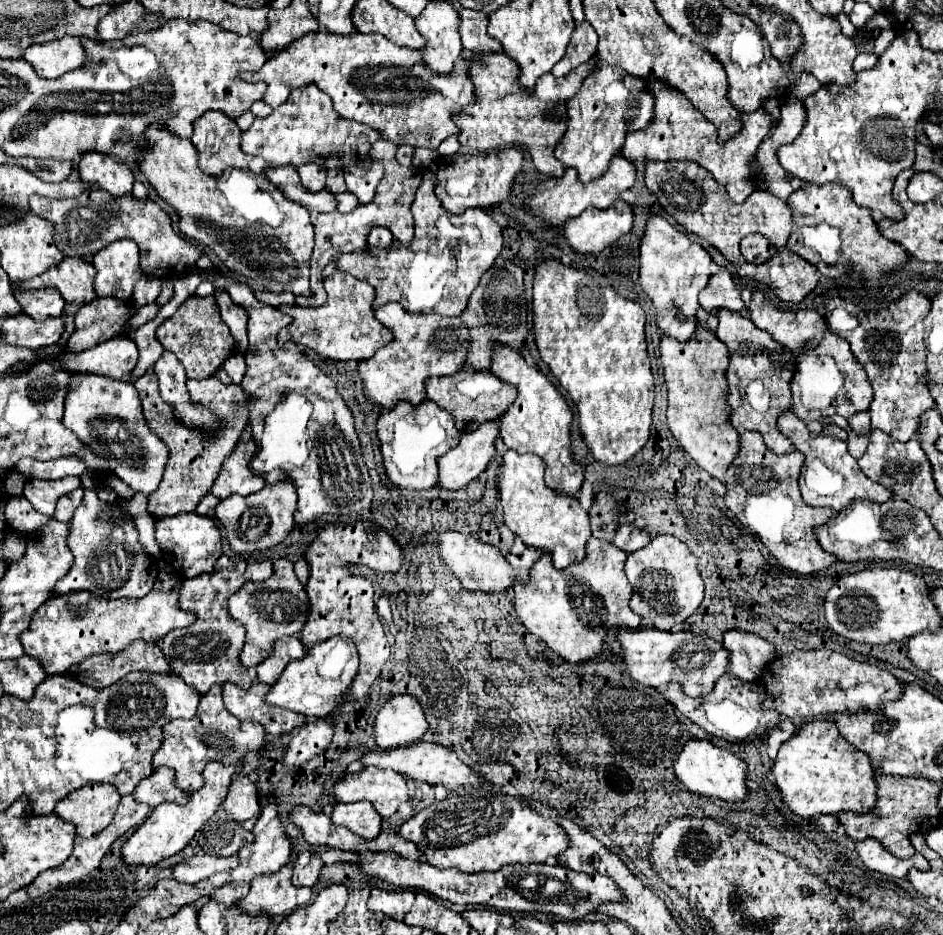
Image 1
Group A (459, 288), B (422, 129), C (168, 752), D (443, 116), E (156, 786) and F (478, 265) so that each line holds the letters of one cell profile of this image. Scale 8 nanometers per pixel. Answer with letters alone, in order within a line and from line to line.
A F
B D
C
E

